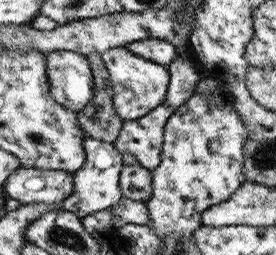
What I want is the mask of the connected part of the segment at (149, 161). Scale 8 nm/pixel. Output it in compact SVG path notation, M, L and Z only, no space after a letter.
M165 102L143 118L124 121L115 143L120 153L130 153L142 167L153 170L161 163L163 129L172 112L174 109Z

